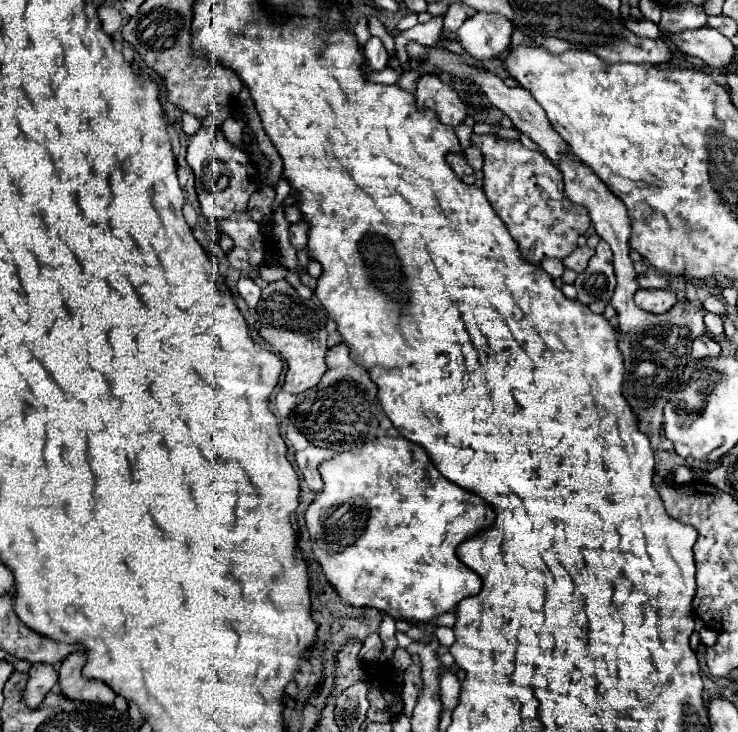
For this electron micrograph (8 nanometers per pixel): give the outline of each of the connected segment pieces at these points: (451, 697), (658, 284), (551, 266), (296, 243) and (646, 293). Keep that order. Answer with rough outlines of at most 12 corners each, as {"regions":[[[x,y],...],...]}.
{"regions":[[[456,674],[440,676],[440,700],[444,708],[458,706],[460,682]],[[640,276],[640,288],[666,288],[668,278],[658,276]],[[542,260],[540,264],[552,280],[564,272],[562,260]],[[304,220],[290,226],[290,244],[304,250],[308,244],[310,224]],[[638,290],[634,302],[662,314],[676,304],[670,290]]]}

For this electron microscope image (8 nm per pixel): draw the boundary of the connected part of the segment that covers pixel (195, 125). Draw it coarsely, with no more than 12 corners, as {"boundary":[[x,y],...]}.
{"boundary":[[182,112],[182,130],[192,136],[200,126],[200,118]]}

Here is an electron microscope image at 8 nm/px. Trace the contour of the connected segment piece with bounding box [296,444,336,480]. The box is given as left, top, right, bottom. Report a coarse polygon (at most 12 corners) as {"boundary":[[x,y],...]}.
{"boundary":[[308,446],[296,452],[304,480],[318,480],[318,464],[336,452]]}

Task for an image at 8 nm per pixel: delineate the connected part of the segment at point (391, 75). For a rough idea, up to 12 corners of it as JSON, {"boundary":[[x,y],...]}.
{"boundary":[[385,68],[380,72],[368,71],[368,79],[386,85],[398,81],[401,73]]}

